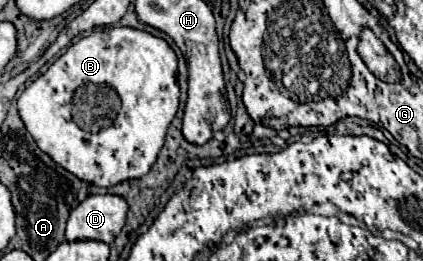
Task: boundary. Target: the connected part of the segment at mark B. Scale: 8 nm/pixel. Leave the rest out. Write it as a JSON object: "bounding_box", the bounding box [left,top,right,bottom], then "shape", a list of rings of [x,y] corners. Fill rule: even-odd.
{"bounding_box":[17,26,180,186],"shape":[[[115,26],[115,28],[105,28],[105,30],[95,30],[91,36],[81,38],[79,42],[71,44],[67,48],[67,52],[55,60],[49,70],[45,74],[41,74],[35,82],[31,82],[25,92],[19,96],[17,106],[19,106],[19,116],[27,128],[27,132],[31,132],[35,144],[47,154],[51,156],[51,160],[55,160],[55,164],[59,164],[63,170],[71,172],[73,176],[79,176],[79,180],[95,184],[95,186],[115,186],[121,184],[125,180],[135,180],[135,178],[143,178],[155,164],[159,150],[165,144],[165,136],[167,136],[167,128],[171,124],[171,120],[177,114],[179,108],[180,88],[177,83],[177,56],[175,52],[169,48],[169,44],[163,38],[155,38],[149,32],[141,32],[141,30],[133,30],[133,28],[123,28],[123,26]]]}

